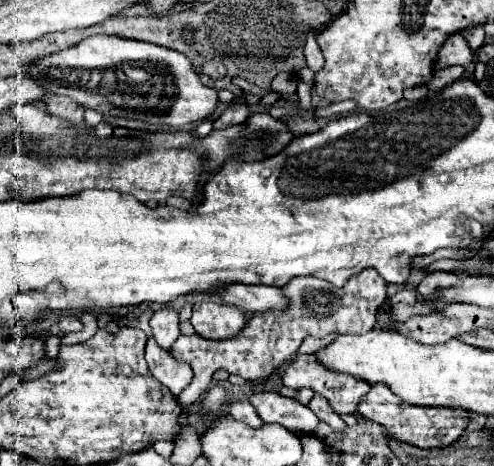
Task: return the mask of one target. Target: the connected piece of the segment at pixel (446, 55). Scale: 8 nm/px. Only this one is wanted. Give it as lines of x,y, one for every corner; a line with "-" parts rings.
454,33
444,41
442,49
438,51
434,69
444,69
448,65
470,65
472,59
474,59
474,53
470,51
464,37
460,33

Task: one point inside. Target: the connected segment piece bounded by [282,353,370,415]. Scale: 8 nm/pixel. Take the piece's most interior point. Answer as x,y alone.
343,392

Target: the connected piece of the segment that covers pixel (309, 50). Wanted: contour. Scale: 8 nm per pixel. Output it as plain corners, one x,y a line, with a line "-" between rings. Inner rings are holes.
308,35
304,55
306,55
308,67
310,67
314,73
322,69
322,65
324,65
324,57
322,57
322,51
320,51
320,47
318,47
318,43
316,43
316,37
314,37
314,35

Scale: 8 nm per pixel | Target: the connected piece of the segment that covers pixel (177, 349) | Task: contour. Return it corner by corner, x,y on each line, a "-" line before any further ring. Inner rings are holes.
366,269
366,273
350,279
342,289
332,289
332,285
318,281
316,277
296,277
282,291
286,297
290,297
290,309
286,309
286,313
256,313
248,319
246,329
238,333
238,337
226,341
210,341
200,335
180,335
168,349
178,361
188,363
194,371
192,385
178,395
178,403
182,407
178,421
180,429
188,423
192,405
210,389
214,371
226,369
228,373
240,375
254,385
264,385
282,363
298,353
298,347
306,335
326,337
328,333
358,335
372,331
376,323
376,309
388,297
388,283
374,273
374,269

